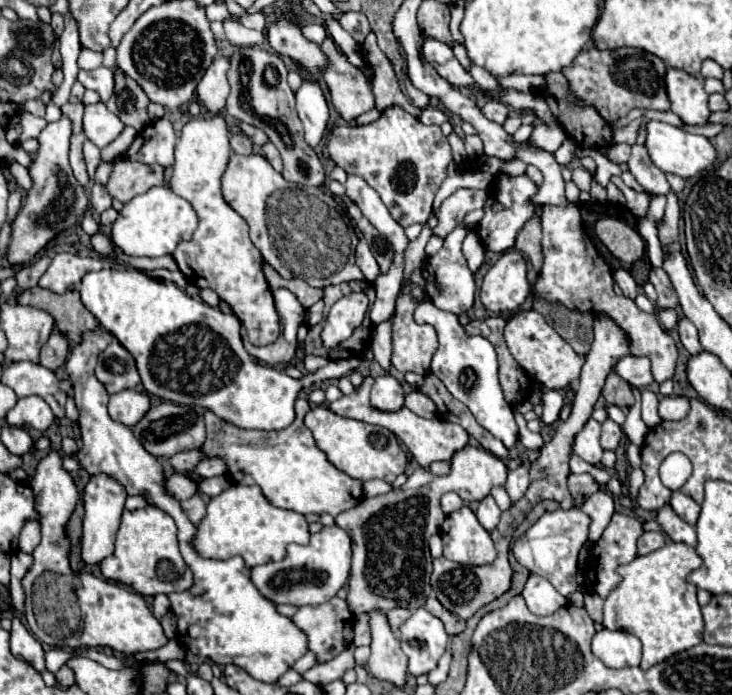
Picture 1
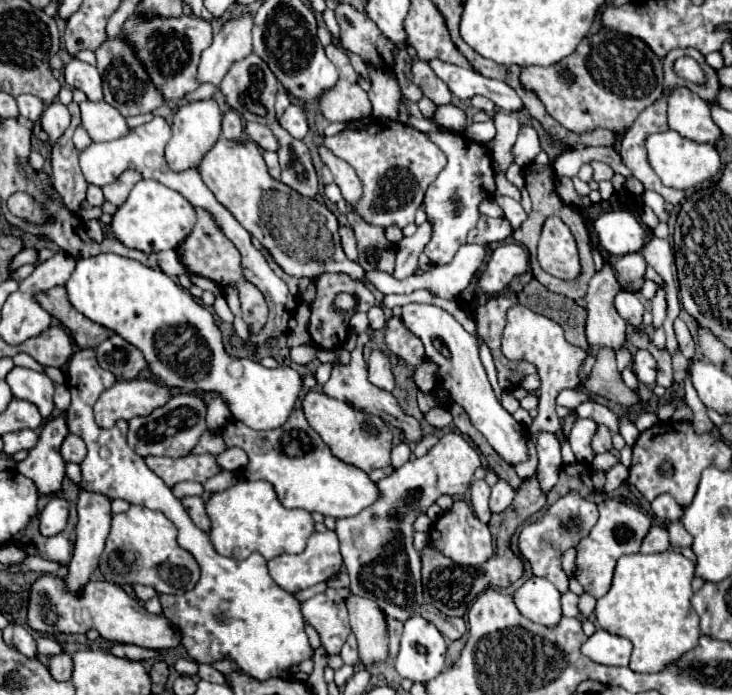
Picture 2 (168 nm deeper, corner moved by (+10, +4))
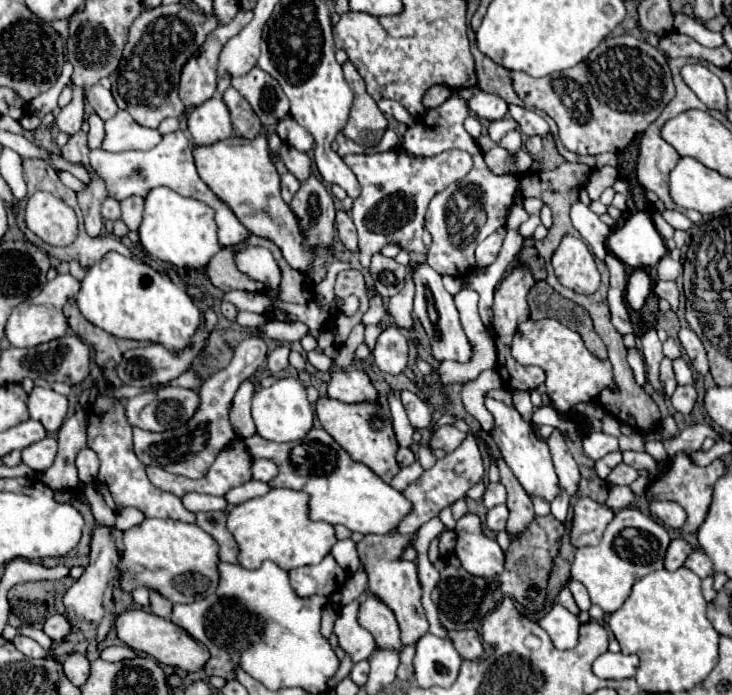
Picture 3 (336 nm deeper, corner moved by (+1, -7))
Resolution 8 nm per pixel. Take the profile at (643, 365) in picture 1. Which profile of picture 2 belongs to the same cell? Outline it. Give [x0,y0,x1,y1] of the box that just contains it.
[630,351,656,385]

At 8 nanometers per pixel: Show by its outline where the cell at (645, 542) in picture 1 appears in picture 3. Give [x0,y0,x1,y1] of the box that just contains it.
[665,538,693,572]

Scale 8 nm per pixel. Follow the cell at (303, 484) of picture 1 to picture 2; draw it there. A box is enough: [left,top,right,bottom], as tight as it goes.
[222,407,378,519]

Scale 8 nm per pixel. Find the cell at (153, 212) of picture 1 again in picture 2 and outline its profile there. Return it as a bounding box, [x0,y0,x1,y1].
[110,179,196,253]

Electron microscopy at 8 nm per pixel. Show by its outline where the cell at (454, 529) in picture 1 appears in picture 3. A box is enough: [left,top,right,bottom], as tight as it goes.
[455,514,505,578]

